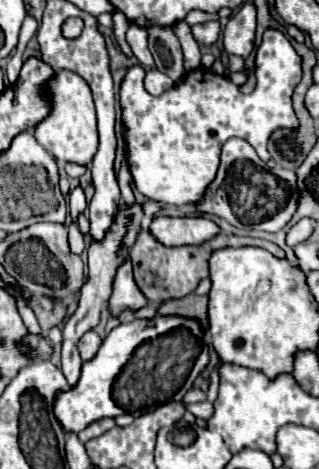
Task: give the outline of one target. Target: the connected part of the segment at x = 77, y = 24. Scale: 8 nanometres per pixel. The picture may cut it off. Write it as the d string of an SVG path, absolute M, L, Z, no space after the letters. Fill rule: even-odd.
M68 18L62 26L62 32L66 38L76 38L80 32L82 32L82 20L80 18Z

